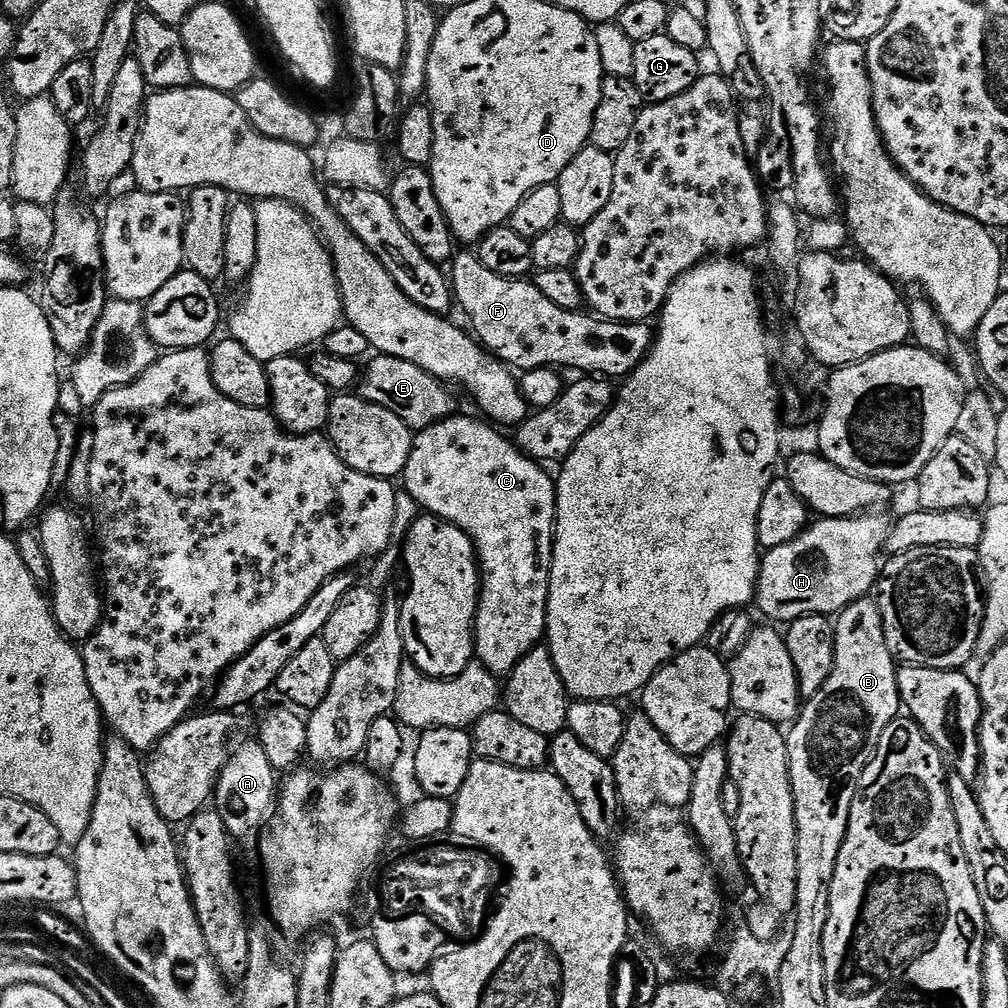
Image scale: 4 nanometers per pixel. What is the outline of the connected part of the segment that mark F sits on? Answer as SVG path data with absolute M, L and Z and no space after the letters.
M460 251L450 261L450 287L455 303L468 315L477 341L513 370L526 373L551 366L557 370L577 368L580 371L577 373L595 374L600 378L626 378L643 362L653 346L654 328L651 323L635 320L628 324L624 320L606 320L584 310L562 310L562 306L550 302L550 298L546 298L531 279L502 278L502 274L486 270L475 251Z

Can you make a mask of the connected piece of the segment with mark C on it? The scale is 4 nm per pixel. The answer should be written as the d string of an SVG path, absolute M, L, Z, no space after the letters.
M453 414L432 424L428 428L419 429L413 435L410 458L402 473L404 488L421 504L425 513L441 516L458 526L466 533L476 546L476 559L480 565L480 601L476 607L476 627L474 629L474 656L497 678L507 677L515 667L545 639L548 631L548 591L550 590L550 574L552 573L552 542L556 531L556 480L547 472L543 463L529 458L515 442L515 439L503 436L499 427L493 426L487 419L475 420L472 416Z

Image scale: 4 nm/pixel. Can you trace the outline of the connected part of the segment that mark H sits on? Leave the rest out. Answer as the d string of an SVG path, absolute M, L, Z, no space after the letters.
M873 510L867 514L839 516L833 520L820 518L809 523L808 527L790 542L767 549L760 562L760 577L756 583L754 597L755 607L760 607L761 614L769 616L772 620L791 622L803 616L831 617L833 614L839 614L855 600L865 599L871 593L868 591L877 587L882 576L880 555L885 555L886 552L890 520L880 515L884 514Z

